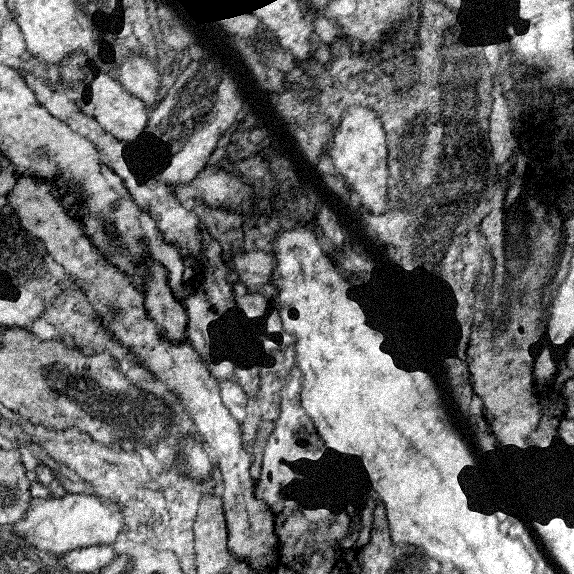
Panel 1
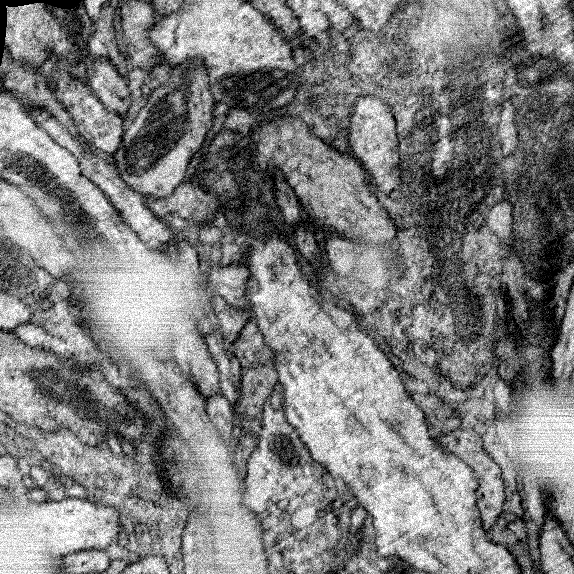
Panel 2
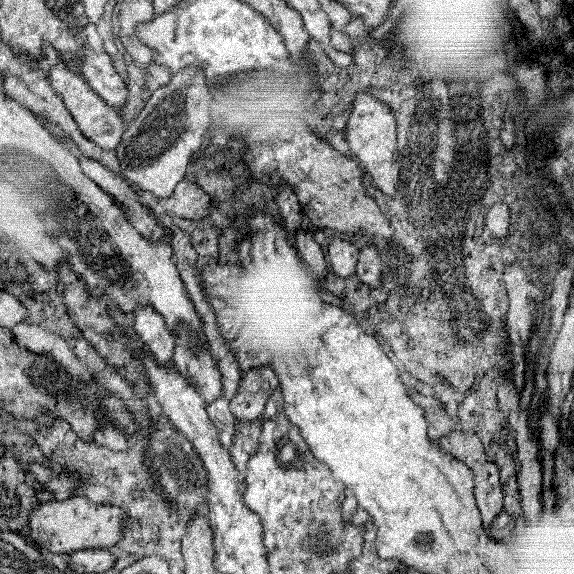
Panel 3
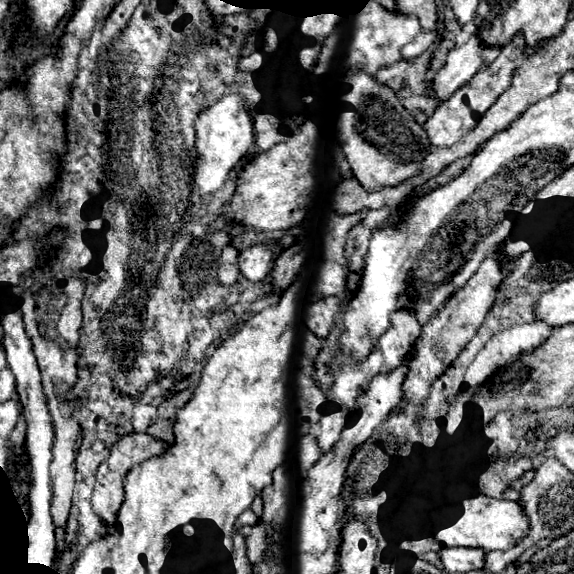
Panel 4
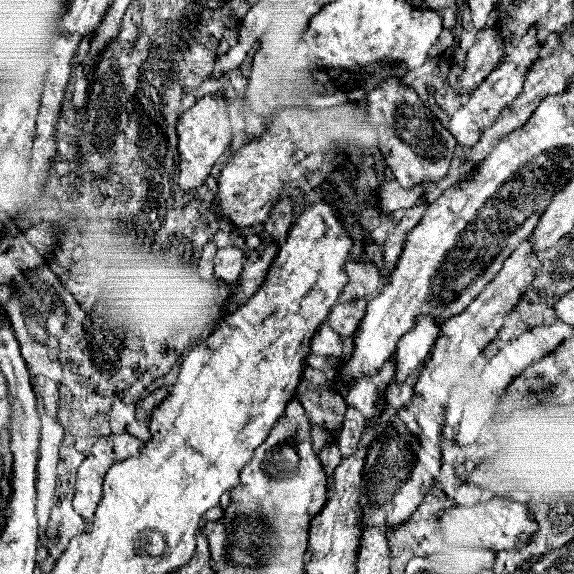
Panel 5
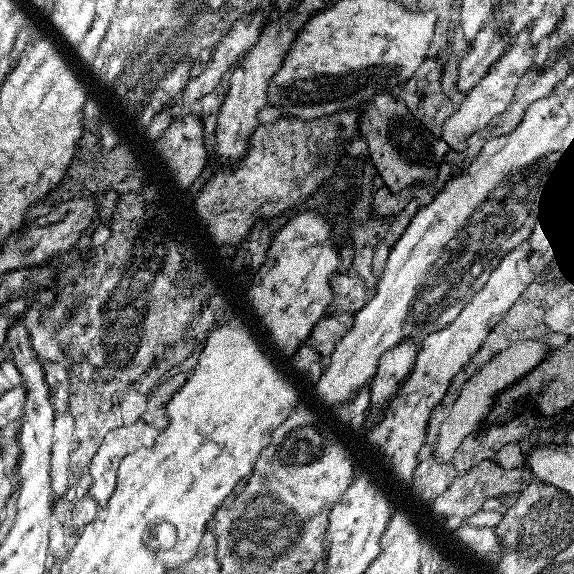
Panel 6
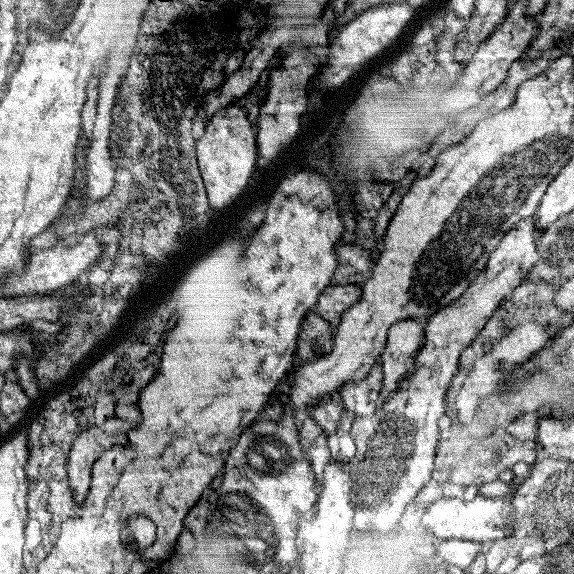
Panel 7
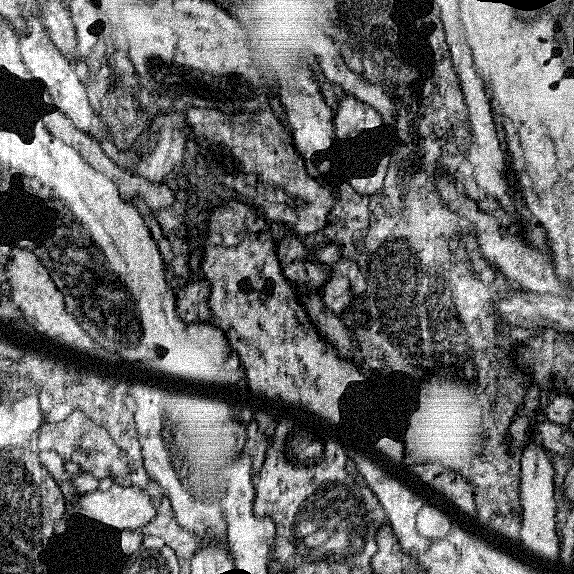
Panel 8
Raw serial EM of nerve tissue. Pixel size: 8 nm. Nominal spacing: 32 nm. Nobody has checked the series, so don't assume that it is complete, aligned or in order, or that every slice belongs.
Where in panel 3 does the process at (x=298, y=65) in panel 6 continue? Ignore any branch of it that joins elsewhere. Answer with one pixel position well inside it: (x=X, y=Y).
(x=245, y=64)

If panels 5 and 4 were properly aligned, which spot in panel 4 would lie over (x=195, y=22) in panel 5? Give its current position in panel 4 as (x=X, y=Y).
(x=213, y=23)

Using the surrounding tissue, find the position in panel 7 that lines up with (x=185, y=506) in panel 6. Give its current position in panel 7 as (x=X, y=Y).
(x=162, y=502)

